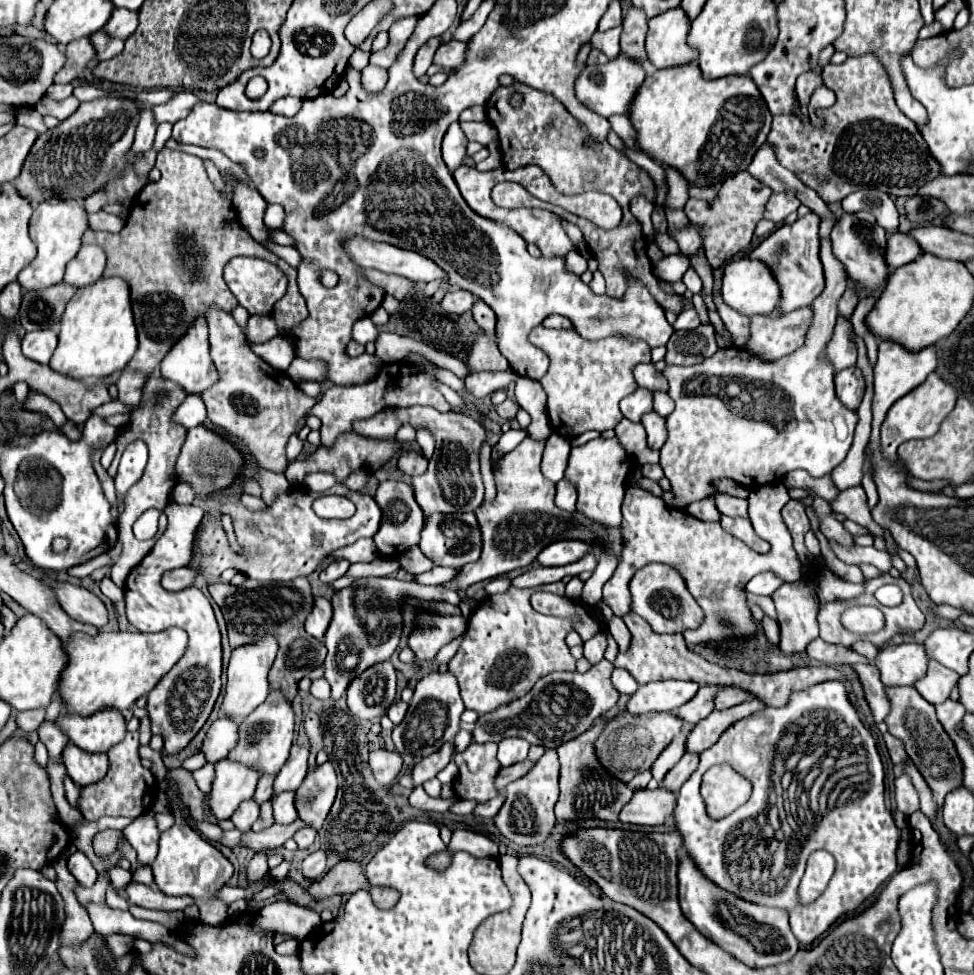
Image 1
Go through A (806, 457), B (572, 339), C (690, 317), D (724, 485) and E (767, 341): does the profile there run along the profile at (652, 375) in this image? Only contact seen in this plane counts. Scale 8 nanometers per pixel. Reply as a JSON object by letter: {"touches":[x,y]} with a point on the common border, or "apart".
{"A":{"touches":[666,380]},"B":{"touches":[633,374]},"C":"apart","D":"apart","E":"apart"}

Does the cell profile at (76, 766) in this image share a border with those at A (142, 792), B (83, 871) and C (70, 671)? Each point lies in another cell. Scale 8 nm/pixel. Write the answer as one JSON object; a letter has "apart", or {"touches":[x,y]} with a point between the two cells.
{"A":{"touches":[96,782]},"B":"apart","C":"apart"}

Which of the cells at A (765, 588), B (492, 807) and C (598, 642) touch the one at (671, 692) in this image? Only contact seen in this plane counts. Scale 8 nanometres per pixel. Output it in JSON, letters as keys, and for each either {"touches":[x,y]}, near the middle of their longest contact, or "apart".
{"A":"apart","B":"apart","C":"apart"}

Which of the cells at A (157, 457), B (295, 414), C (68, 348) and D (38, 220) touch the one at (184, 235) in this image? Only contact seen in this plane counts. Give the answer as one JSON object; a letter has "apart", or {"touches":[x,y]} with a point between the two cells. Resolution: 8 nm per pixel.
{"A":{"touches":[142,387]},"B":{"touches":[219,307]},"C":{"touches":[132,315]},"D":{"touches":[81,237]}}

